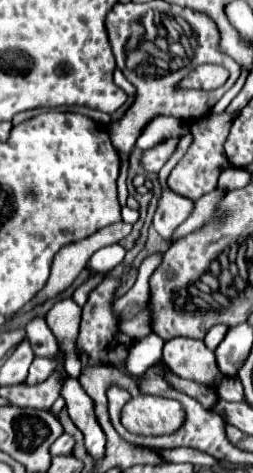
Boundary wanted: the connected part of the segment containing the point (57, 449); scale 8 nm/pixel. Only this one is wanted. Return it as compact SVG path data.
M63 434L61 438L55 440L55 444L51 446L51 456L61 456L61 454L73 454L73 438L69 434Z

